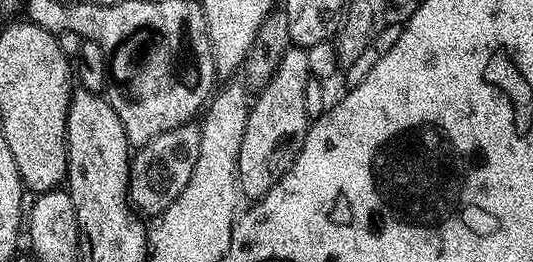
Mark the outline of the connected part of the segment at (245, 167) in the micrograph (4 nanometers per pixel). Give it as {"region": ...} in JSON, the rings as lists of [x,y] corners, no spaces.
{"region":[[[291,47],[283,55],[275,75],[271,75],[271,79],[259,90],[252,102],[237,160],[237,183],[240,192],[244,196],[246,193],[249,199],[265,197],[267,191],[271,191],[277,180],[293,166],[293,161],[301,150],[311,124],[305,102],[310,76],[306,50]]]}

